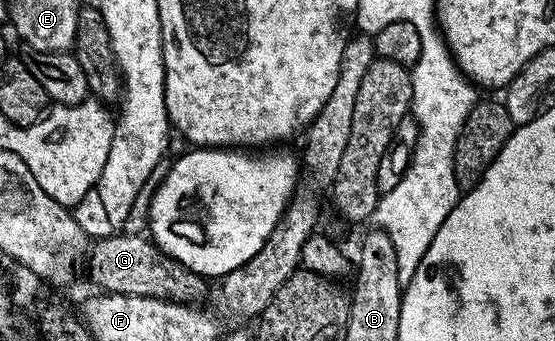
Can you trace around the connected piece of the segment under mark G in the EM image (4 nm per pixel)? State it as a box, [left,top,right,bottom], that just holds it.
[89,233,206,304]

